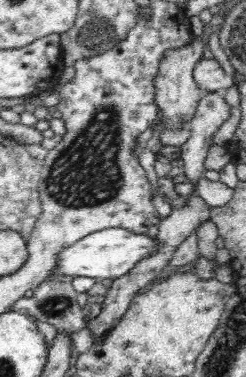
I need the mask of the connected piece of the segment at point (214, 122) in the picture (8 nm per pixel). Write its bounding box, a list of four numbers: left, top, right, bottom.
[180,93,230,185]

